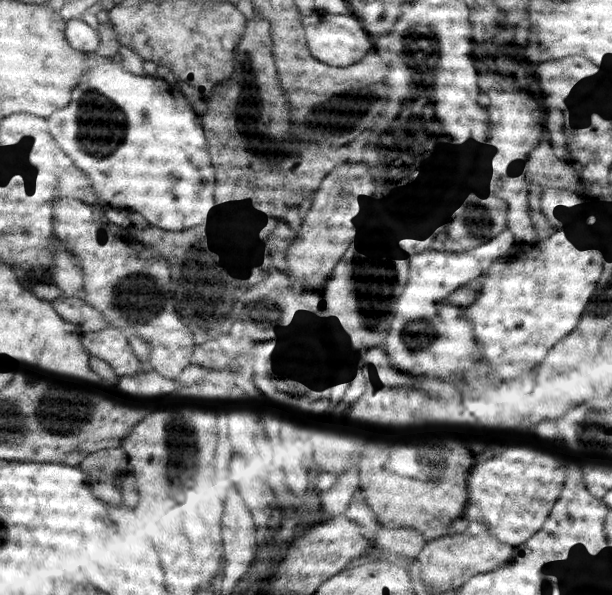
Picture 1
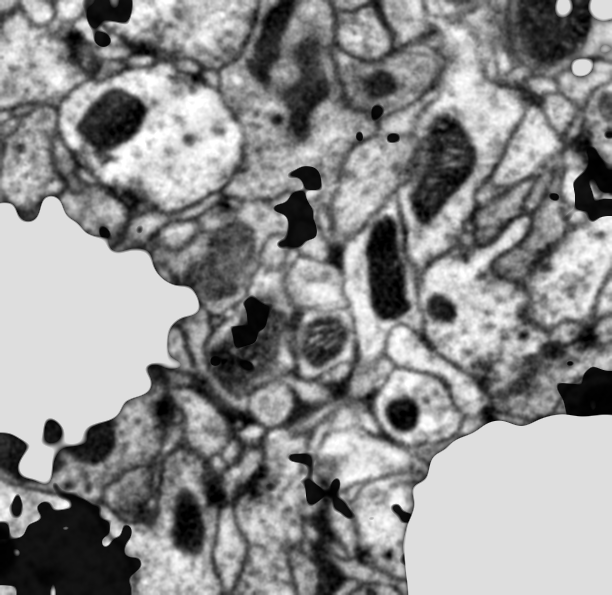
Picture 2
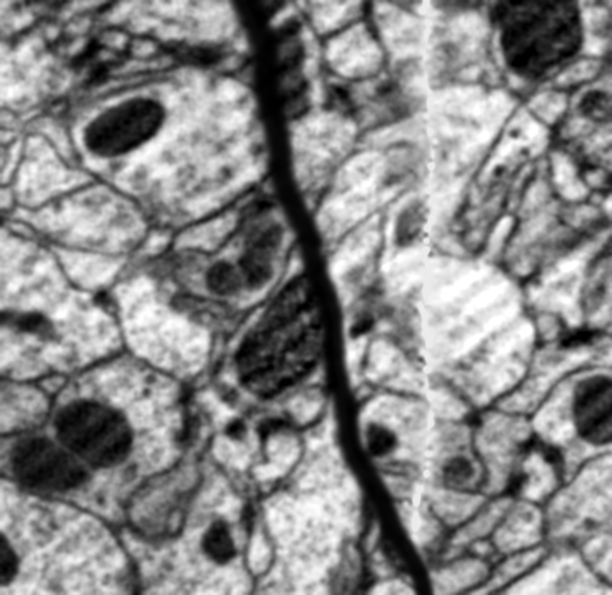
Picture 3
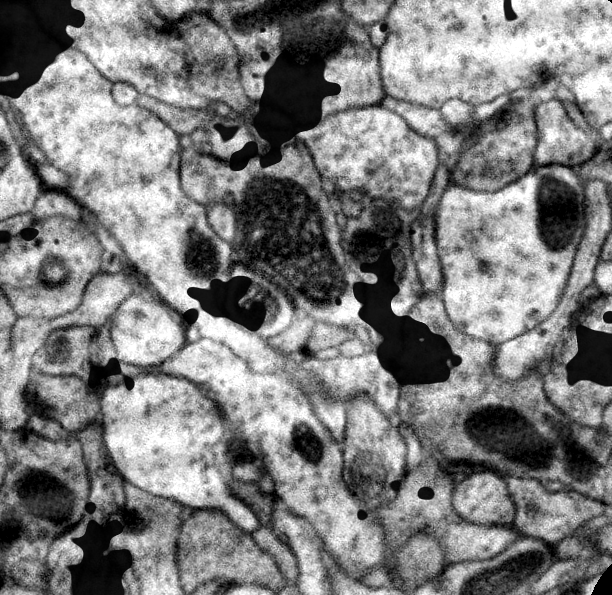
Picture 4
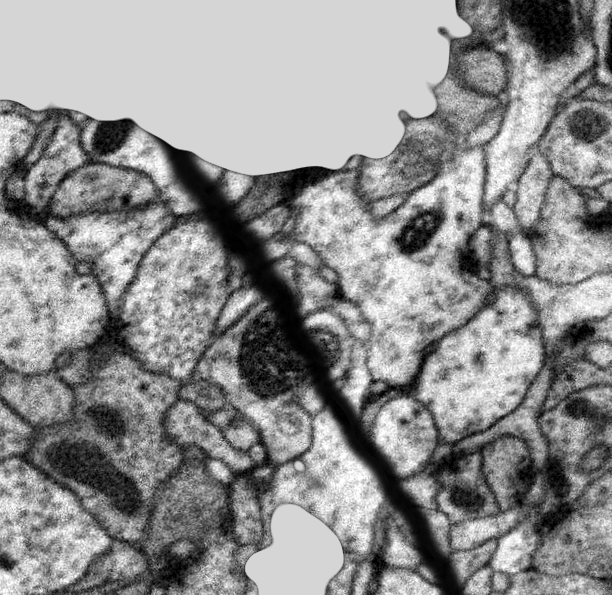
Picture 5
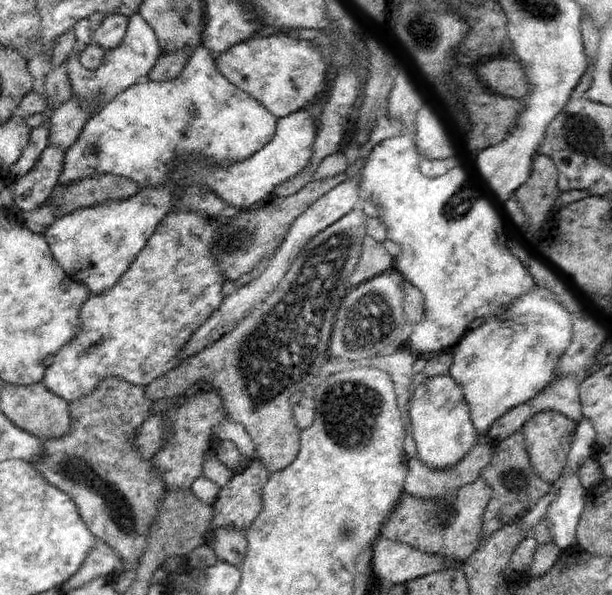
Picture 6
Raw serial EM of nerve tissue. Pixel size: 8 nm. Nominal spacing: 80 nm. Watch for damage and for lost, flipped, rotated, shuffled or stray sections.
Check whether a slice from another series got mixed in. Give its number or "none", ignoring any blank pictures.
none

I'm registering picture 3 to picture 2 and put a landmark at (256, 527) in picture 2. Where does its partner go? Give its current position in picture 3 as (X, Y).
(286, 525)

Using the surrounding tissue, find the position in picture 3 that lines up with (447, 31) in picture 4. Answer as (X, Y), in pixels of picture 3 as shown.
(15, 325)

